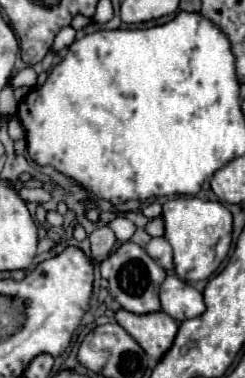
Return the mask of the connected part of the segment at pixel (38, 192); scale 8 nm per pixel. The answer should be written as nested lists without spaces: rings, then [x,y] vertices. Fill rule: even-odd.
[[[23,187],[23,189],[19,191],[19,195],[21,195],[21,199],[25,199],[27,203],[29,203],[29,201],[33,201],[33,203],[43,203],[43,201],[49,201],[49,199],[51,199],[49,191],[39,189],[39,187],[35,187],[35,189]]]

